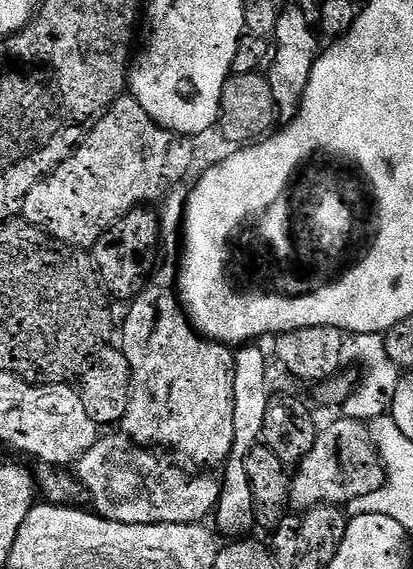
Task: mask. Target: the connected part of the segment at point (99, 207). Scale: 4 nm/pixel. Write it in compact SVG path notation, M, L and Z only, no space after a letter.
M121 97L111 105L109 112L105 112L105 116L92 128L83 145L69 156L69 160L62 162L48 178L42 178L27 193L23 201L22 221L45 231L56 243L68 248L94 248L97 240L101 240L101 236L105 236L105 232L109 232L109 228L129 211L144 204L158 203L182 183L179 181L190 172L195 162L194 144L190 137L174 134L156 124L135 98Z

